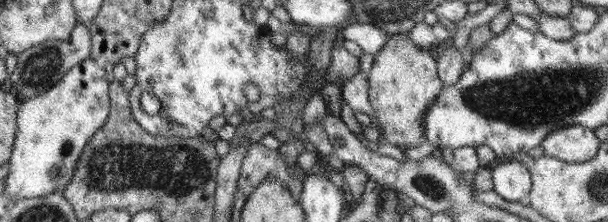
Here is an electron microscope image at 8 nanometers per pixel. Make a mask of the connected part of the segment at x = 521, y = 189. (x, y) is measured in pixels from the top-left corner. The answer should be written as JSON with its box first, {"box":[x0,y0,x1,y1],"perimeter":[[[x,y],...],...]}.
{"box":[492,161,532,202],"perimeter":[[[510,161],[492,170],[493,190],[509,202],[526,201],[532,189],[529,169],[521,162]]]}

